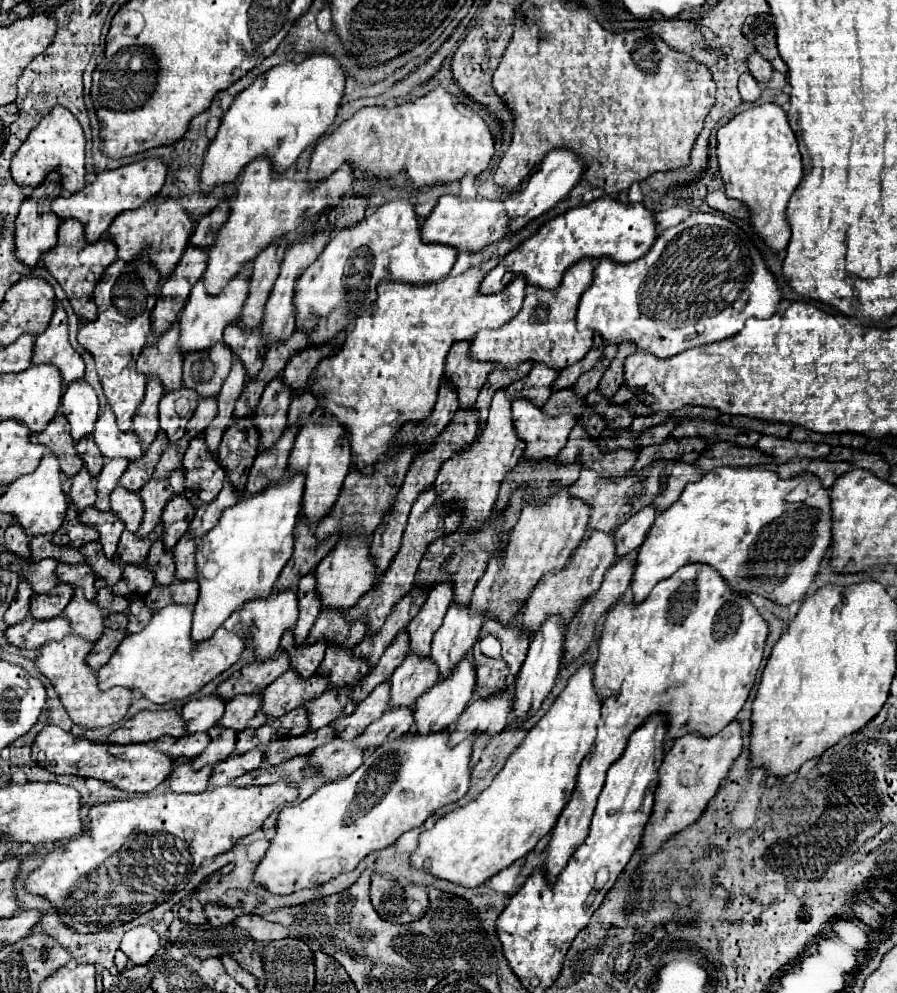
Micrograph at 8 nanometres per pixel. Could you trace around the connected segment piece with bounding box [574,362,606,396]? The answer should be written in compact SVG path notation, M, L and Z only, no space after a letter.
M598 362L590 372L582 374L582 376L578 378L578 384L574 386L576 394L578 394L578 396L586 396L590 390L598 388L598 384L600 384L600 380L602 380L602 374L604 374L604 370L606 370L606 366L604 366L602 362Z

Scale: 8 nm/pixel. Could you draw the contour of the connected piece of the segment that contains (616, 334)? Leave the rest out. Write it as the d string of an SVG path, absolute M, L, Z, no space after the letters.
M692 212L688 220L664 230L646 256L628 264L614 262L606 256L600 258L594 270L594 282L580 298L576 324L580 330L590 328L600 332L606 344L632 340L640 350L668 358L688 348L734 336L750 316L770 318L776 314L780 300L778 282L748 234L718 212Z

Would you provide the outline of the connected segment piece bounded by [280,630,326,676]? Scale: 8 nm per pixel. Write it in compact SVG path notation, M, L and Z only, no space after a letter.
M288 630L282 636L280 646L284 650L288 650L292 668L298 670L298 674L302 674L302 676L308 676L308 674L312 676L314 674L314 670L320 666L320 660L324 658L324 650L326 650L324 640L316 642L316 644L306 644L306 642L304 644L296 644L292 630Z

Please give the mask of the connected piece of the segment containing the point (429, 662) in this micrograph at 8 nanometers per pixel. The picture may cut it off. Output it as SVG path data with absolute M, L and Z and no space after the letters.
M408 652L404 662L390 678L390 706L412 706L422 692L438 682L438 678L440 672L430 656Z

